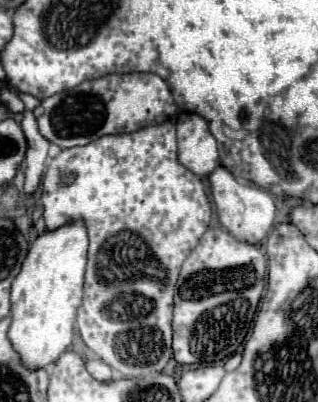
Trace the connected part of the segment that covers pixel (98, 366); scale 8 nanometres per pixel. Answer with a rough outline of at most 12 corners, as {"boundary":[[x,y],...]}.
{"boundary":[[86,359],[86,367],[98,381],[114,381],[112,367],[100,359]]}

